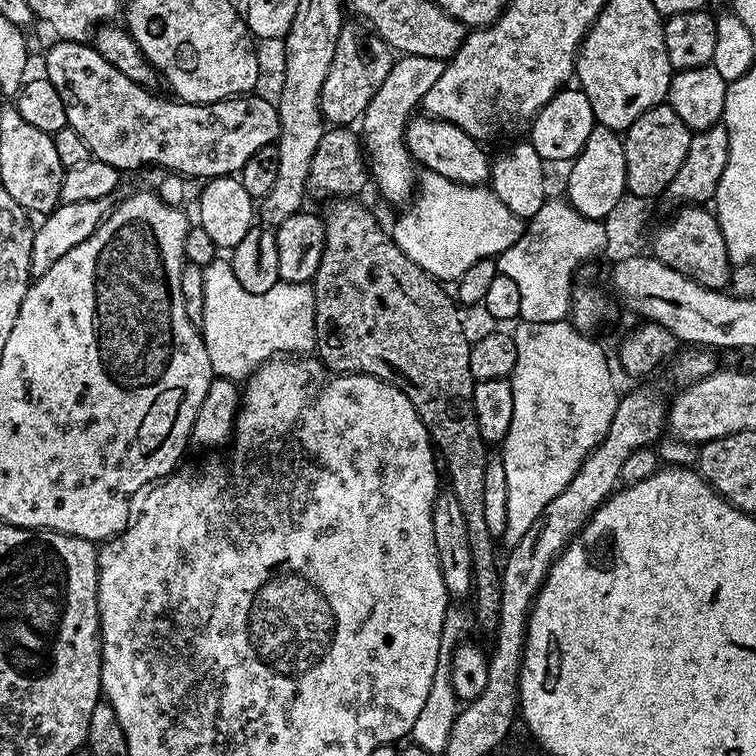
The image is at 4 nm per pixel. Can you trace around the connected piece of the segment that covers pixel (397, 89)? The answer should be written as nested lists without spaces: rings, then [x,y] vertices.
[[[401,55],[360,119],[360,137],[373,181],[390,202],[407,203],[416,188],[416,164],[405,144],[405,130],[413,112],[423,103],[427,91],[441,78],[447,61],[422,55]]]

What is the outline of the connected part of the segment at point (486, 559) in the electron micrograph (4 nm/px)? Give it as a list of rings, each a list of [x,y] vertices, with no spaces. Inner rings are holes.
[[[332,198],[327,201],[322,219],[325,228],[325,244],[322,250],[321,264],[317,268],[316,277],[311,281],[313,292],[316,294],[314,302],[314,326],[316,327],[316,346],[315,355],[320,359],[324,366],[332,372],[360,372],[363,376],[377,376],[380,380],[385,380],[388,384],[393,384],[395,388],[401,388],[410,398],[418,418],[426,426],[428,436],[432,439],[435,451],[442,457],[442,468],[448,476],[446,480],[447,487],[458,498],[458,507],[462,509],[462,518],[466,518],[466,534],[470,538],[470,550],[472,551],[472,595],[471,603],[476,603],[475,611],[499,613],[502,606],[502,582],[500,581],[500,572],[498,571],[498,560],[496,564],[496,552],[492,549],[494,539],[490,534],[489,527],[485,523],[485,471],[487,460],[490,457],[489,445],[484,443],[482,434],[478,430],[478,418],[474,414],[474,398],[472,397],[473,378],[470,374],[470,336],[464,333],[464,324],[460,321],[461,309],[457,301],[451,295],[444,293],[445,285],[437,280],[435,276],[430,275],[426,270],[417,266],[410,257],[396,245],[396,241],[376,221],[376,216],[368,208],[363,208],[356,198]]]

